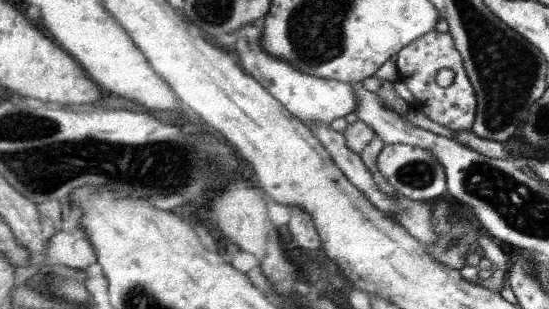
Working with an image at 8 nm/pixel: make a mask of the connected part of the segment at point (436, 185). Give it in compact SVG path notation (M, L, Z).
M385 144L377 157L379 173L403 196L414 201L426 201L441 196L446 190L445 168L426 148L408 144Z

